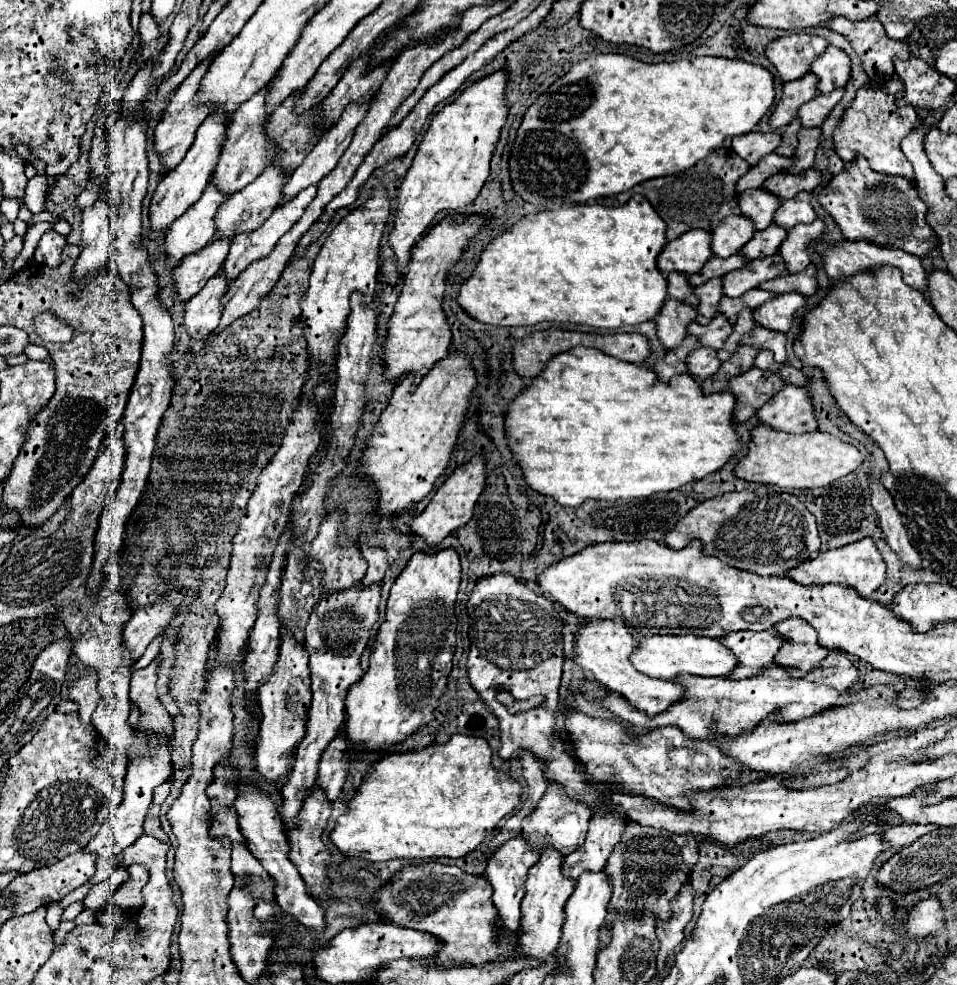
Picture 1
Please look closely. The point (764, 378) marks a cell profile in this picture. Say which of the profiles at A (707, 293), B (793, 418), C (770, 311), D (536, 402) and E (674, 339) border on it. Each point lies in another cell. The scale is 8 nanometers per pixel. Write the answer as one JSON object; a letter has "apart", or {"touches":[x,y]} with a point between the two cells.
{"A":"apart","B":{"touches":[768,399]},"C":"apart","D":{"touches":[735,405]},"E":"apart"}

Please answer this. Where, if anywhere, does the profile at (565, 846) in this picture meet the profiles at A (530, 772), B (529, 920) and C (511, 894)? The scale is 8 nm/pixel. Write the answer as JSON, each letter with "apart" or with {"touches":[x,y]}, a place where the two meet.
{"A":{"touches":[540,797]},"B":{"touches":[553,847]},"C":{"touches":[529,842]}}

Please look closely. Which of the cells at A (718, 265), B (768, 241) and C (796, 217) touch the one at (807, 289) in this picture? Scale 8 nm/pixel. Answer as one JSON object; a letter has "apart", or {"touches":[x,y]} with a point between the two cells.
{"A":"apart","B":"apart","C":"apart"}

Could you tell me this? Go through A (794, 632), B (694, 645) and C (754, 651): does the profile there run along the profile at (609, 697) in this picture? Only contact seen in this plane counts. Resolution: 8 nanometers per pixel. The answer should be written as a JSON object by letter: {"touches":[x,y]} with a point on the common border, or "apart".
{"A":{"touches":[783,666]},"B":{"touches":[703,675]},"C":{"touches":[752,675]}}

